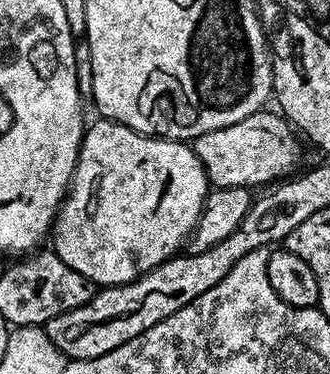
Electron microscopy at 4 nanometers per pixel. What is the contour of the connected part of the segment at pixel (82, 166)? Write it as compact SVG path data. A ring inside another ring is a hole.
M96 120L93 126L91 123L84 131L84 138L80 141L78 160L72 173L72 183L68 185L68 192L64 195L64 201L61 202L60 210L56 214L54 253L62 260L66 260L66 264L70 264L70 268L74 268L74 272L82 272L82 276L86 276L97 287L121 286L127 282L133 282L136 278L141 278L143 274L153 270L155 266L167 262L187 243L189 234L196 227L196 221L200 219L200 213L204 207L204 200L208 197L209 189L210 183L204 165L198 160L195 149L187 141L154 138L131 130L130 127L124 126L121 122Z

